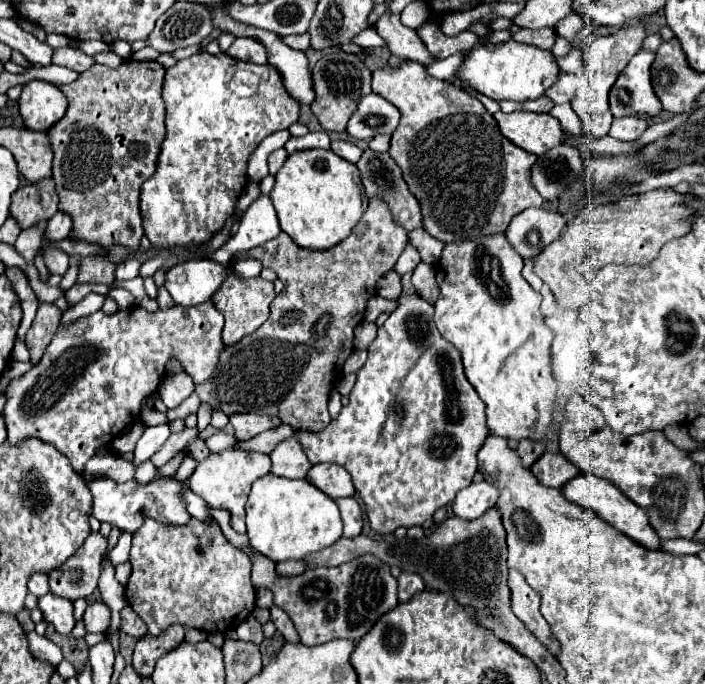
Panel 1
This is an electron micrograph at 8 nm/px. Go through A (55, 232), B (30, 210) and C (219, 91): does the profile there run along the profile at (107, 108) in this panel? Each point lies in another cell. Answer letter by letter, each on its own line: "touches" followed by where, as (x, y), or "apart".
A: touches (71, 220)
B: touches (54, 185)
C: touches (157, 155)

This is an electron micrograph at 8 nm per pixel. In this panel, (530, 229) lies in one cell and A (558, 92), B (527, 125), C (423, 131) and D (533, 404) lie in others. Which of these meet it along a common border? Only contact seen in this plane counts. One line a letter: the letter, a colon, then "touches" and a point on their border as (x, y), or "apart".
A: apart
B: apart
C: touches (521, 212)
D: touches (512, 246)

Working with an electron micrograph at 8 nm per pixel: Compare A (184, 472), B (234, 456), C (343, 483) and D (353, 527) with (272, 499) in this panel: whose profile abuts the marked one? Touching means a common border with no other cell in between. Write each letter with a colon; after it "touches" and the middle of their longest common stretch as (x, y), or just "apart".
A: apart
B: touches (247, 499)
C: touches (319, 489)
D: touches (340, 516)

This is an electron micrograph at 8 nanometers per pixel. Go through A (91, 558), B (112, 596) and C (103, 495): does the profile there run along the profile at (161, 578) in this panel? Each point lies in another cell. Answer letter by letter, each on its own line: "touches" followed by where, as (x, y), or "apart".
A: apart
B: touches (125, 596)
C: touches (160, 522)

